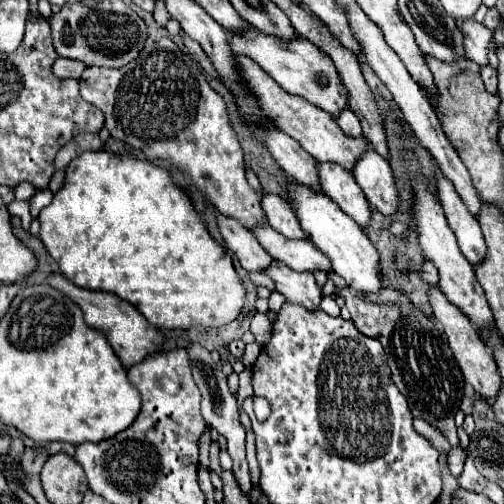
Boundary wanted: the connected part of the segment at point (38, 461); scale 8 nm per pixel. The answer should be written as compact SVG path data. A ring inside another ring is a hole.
M26 447L24 455L22 455L22 461L20 461L20 467L22 467L26 473L30 473L30 475L40 475L44 461L46 461L46 459L44 459L42 455L36 455L30 447Z

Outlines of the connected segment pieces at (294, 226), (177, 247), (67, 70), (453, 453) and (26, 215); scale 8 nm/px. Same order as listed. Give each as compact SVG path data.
M264 195L262 197L262 209L268 217L268 223L282 233L288 239L304 239L304 231L300 229L300 223L296 219L296 215L292 213L290 205L284 203L282 197L278 195Z
M86 151L86 153L82 153L80 157L70 161L70 165L66 169L64 185L54 195L52 203L46 205L40 211L38 221L40 221L40 239L42 239L44 247L46 247L46 251L50 253L50 257L60 265L60 271L64 273L64 277L68 281L72 281L74 285L78 285L82 289L106 291L106 293L118 295L120 299L132 303L146 317L146 321L152 327L160 329L160 331L166 331L166 329L188 329L188 327L194 327L194 325L220 327L220 325L226 325L226 323L234 321L238 317L240 309L244 307L246 289L242 287L242 281L236 275L234 267L232 267L232 259L226 257L224 249L210 237L210 233L206 231L206 225L196 215L188 195L172 183L170 175L164 169L154 167L150 161L138 161L138 159L132 159L132 157L120 157L120 155L114 155L110 151Z
M56 59L56 63L52 65L52 73L58 79L80 79L84 69L86 69L84 63L78 63L72 59Z
M452 447L448 451L448 465L450 465L450 471L454 477L460 477L460 471L464 467L464 459L466 459L466 453L462 447Z
M13 201L8 205L8 209L12 215L17 215L21 218L22 228L27 232L32 221L29 201Z

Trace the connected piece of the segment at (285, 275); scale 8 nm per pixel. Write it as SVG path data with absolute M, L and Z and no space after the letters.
M274 261L262 273L274 281L276 291L282 293L288 303L296 303L312 311L318 309L318 303L322 299L322 289L316 285L314 275L310 271L296 273L290 267Z

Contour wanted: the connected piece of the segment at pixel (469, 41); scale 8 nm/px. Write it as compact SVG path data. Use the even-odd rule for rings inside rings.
M464 19L458 27L460 27L460 33L464 35L466 57L484 67L484 63L488 63L486 47L492 41L492 31L488 31L482 23L476 23L474 19Z

